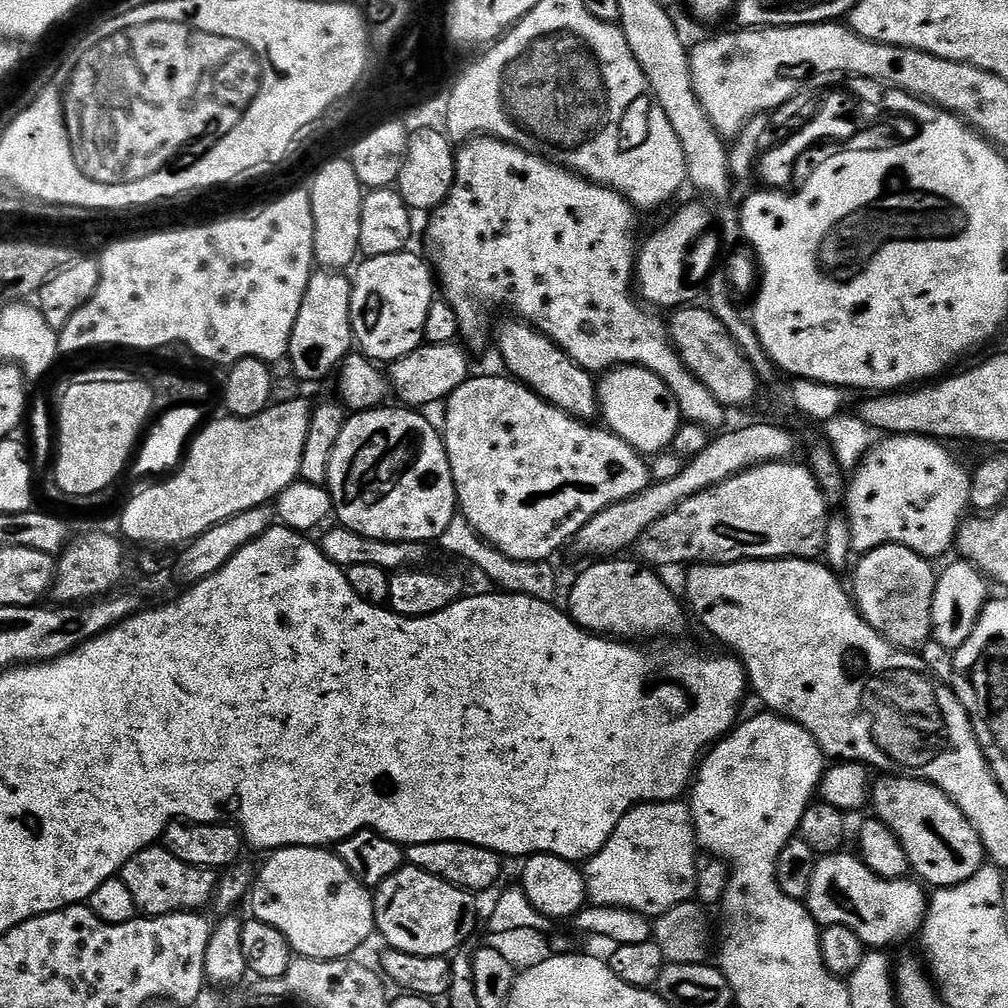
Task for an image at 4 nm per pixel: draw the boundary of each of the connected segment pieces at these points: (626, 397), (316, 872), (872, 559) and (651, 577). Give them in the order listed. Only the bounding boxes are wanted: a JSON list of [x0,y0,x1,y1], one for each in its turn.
[[598,366,682,454],[250,847,376,960],[850,544,938,650],[566,558,685,638]]

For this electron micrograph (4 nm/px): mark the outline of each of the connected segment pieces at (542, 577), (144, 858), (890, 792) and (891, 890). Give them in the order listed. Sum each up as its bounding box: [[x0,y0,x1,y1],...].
[[438,514,556,601],[118,846,218,917],[870,774,986,889],[806,854,929,950]]

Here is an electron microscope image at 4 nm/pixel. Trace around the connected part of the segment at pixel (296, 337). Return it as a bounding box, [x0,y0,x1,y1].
[287,270,353,382]

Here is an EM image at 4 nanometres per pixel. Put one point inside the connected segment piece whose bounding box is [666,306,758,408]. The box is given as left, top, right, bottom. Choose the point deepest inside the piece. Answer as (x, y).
(704, 345)

